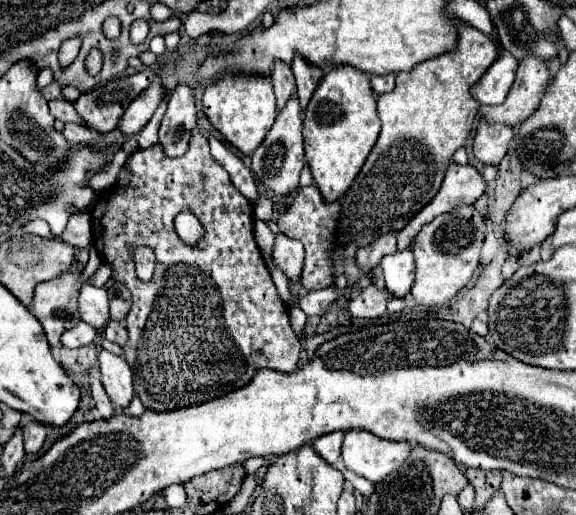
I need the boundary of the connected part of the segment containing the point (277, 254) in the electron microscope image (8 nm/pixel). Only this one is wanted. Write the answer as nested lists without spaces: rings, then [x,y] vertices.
[[[280,233],[280,235],[276,235],[272,257],[274,257],[276,267],[288,277],[290,283],[300,279],[302,267],[304,267],[304,247],[302,247],[302,243]]]

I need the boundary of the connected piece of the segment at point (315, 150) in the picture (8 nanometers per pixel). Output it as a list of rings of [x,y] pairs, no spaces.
[[[338,65],[328,71],[312,95],[304,117],[304,151],[322,199],[332,203],[348,193],[380,131],[376,99],[364,71]]]

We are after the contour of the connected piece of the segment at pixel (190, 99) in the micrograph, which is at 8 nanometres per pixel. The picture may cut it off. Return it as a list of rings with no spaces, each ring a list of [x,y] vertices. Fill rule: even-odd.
[[[178,85],[170,95],[168,111],[158,131],[158,139],[164,149],[164,155],[168,157],[184,155],[194,129],[196,129],[194,93],[186,85]]]

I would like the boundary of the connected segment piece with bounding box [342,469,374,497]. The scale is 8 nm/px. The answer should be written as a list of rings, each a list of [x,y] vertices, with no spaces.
[[[342,469],[342,475],[344,475],[344,479],[350,481],[352,487],[354,487],[356,491],[360,491],[364,497],[370,497],[370,495],[372,495],[372,491],[374,491],[374,483],[370,483],[368,479],[356,475],[356,473],[350,471],[350,469]]]

